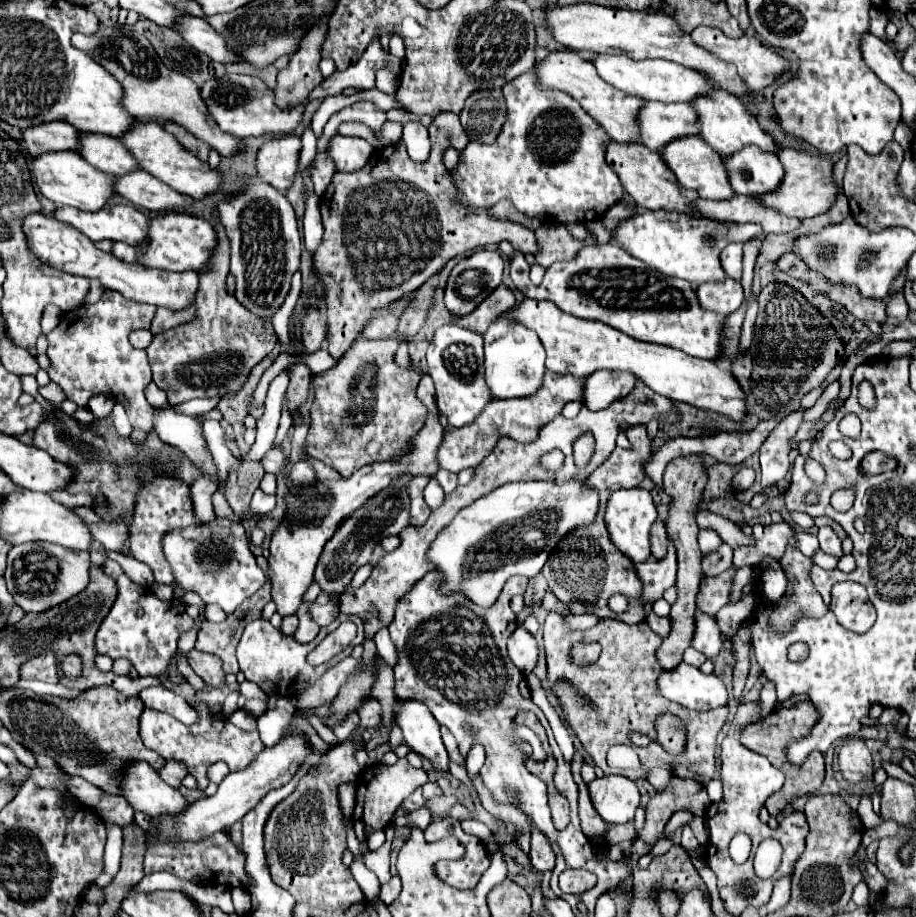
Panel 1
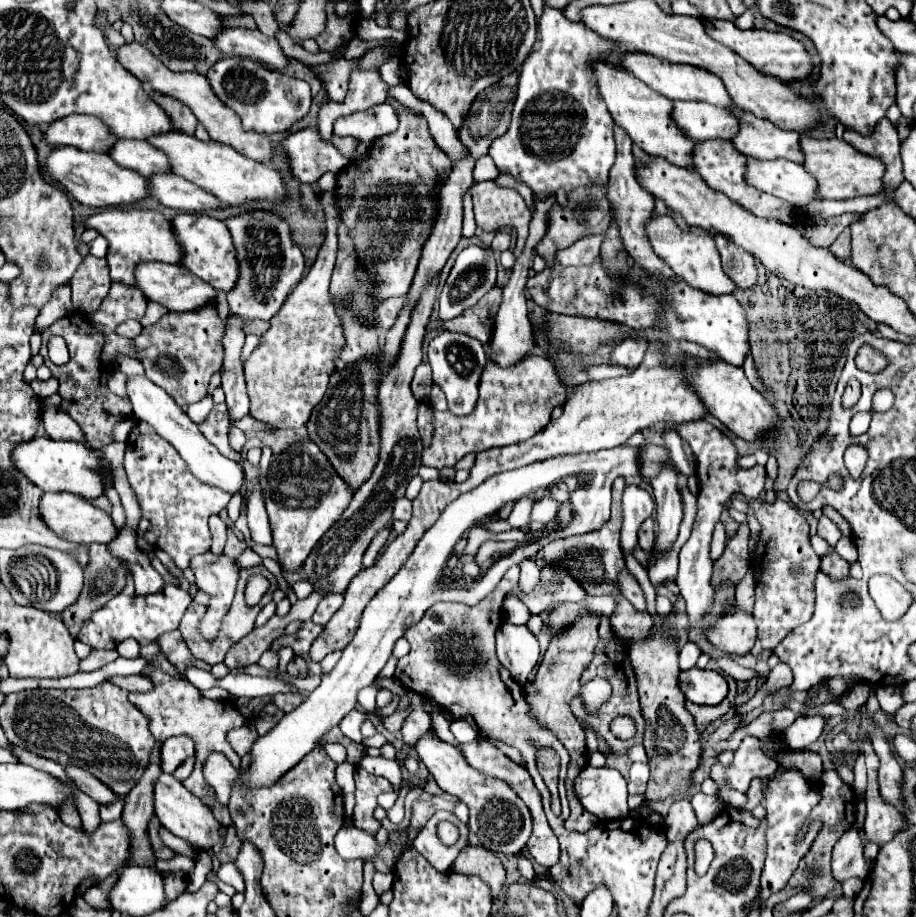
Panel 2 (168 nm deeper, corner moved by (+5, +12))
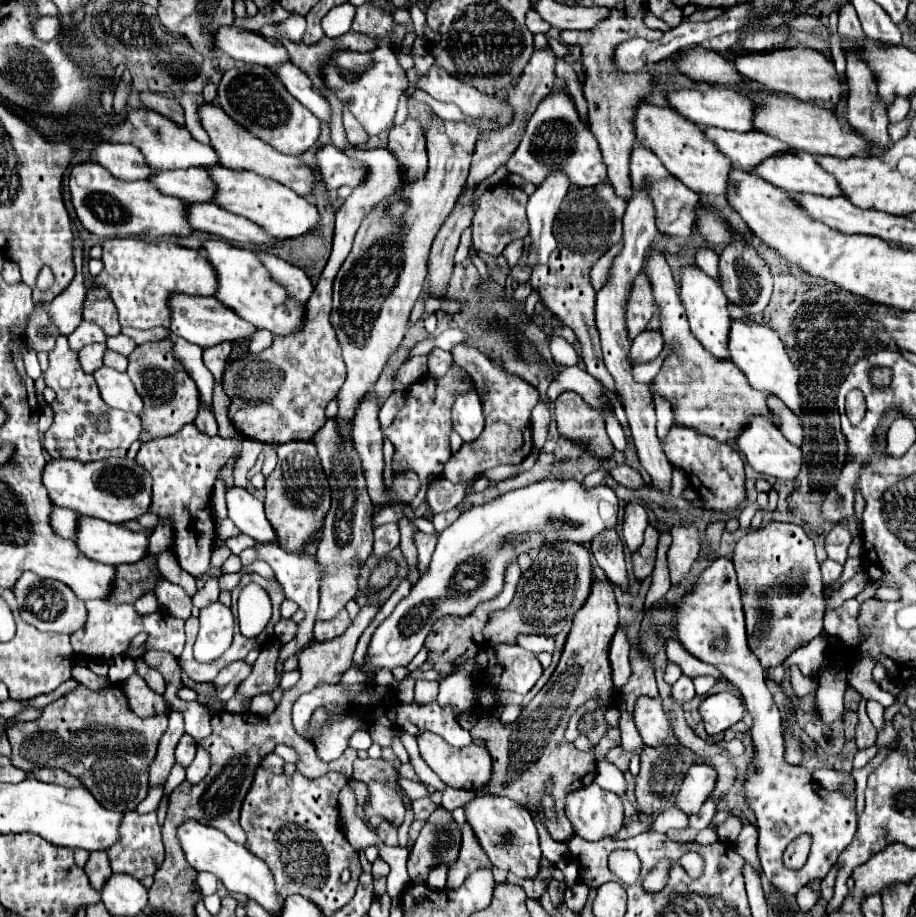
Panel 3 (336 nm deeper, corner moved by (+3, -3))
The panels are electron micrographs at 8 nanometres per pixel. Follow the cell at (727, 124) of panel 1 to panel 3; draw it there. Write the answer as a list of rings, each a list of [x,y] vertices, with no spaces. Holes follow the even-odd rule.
[[[786,153],[762,161],[754,167],[764,181],[788,193],[812,193],[824,197],[842,197],[834,175],[826,173],[810,153]]]

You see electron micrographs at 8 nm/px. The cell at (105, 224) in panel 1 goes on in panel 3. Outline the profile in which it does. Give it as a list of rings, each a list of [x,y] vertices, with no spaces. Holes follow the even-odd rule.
[[[108,239],[102,243],[104,269],[92,285],[108,291],[114,301],[122,327],[152,329],[170,327],[168,301],[174,293],[216,295],[216,275],[204,253],[178,247],[176,243],[146,243],[140,239]]]

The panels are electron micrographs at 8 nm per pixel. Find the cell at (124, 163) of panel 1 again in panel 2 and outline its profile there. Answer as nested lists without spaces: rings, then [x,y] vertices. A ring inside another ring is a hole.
[[[116,140],[110,148],[108,148],[108,156],[124,166],[130,168],[138,174],[142,174],[144,178],[156,174],[156,172],[170,172],[170,164],[166,160],[166,156],[156,150],[154,146],[150,146],[146,140]]]

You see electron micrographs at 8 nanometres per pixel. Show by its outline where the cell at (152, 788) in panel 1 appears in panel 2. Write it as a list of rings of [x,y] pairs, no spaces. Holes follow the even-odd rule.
[[[160,774],[154,784],[154,812],[164,828],[168,828],[172,834],[184,838],[196,848],[206,850],[208,846],[214,846],[218,842],[218,828],[220,822],[212,816],[212,812],[202,804],[200,798],[190,794],[180,780],[176,780],[172,774]]]

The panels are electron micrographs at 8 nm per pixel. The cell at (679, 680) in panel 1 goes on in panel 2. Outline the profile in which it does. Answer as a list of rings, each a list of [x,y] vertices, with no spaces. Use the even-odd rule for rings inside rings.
[[[682,670],[678,674],[678,686],[690,702],[706,706],[720,704],[728,694],[726,678],[714,670]]]

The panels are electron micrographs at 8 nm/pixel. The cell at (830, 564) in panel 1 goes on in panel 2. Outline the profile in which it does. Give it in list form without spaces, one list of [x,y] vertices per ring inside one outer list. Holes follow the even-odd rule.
[[[832,550],[830,554],[822,556],[820,568],[824,568],[824,572],[830,574],[830,576],[834,576],[834,578],[844,578],[844,576],[848,576],[850,564],[848,564],[846,560],[842,560],[842,558],[836,554],[836,550]]]

